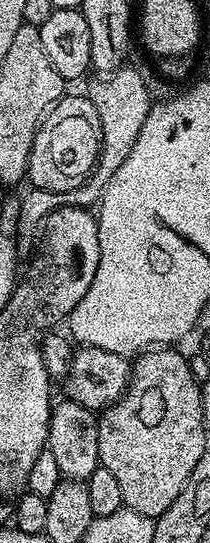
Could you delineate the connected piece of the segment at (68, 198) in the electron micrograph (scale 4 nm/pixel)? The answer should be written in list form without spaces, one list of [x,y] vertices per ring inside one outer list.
[[[138,68],[116,69],[114,73],[108,73],[95,80],[99,81],[92,83],[89,96],[93,107],[97,107],[97,119],[101,119],[99,162],[95,164],[94,171],[87,176],[85,183],[68,193],[50,193],[44,189],[28,188],[28,193],[19,205],[19,225],[23,229],[38,230],[48,215],[62,205],[76,205],[82,209],[98,206],[103,199],[105,187],[109,187],[109,179],[113,179],[117,167],[121,167],[121,163],[129,159],[129,151],[133,151],[133,143],[137,143],[137,135],[141,132],[141,126],[145,124],[153,104],[145,87],[145,79],[141,79]]]

